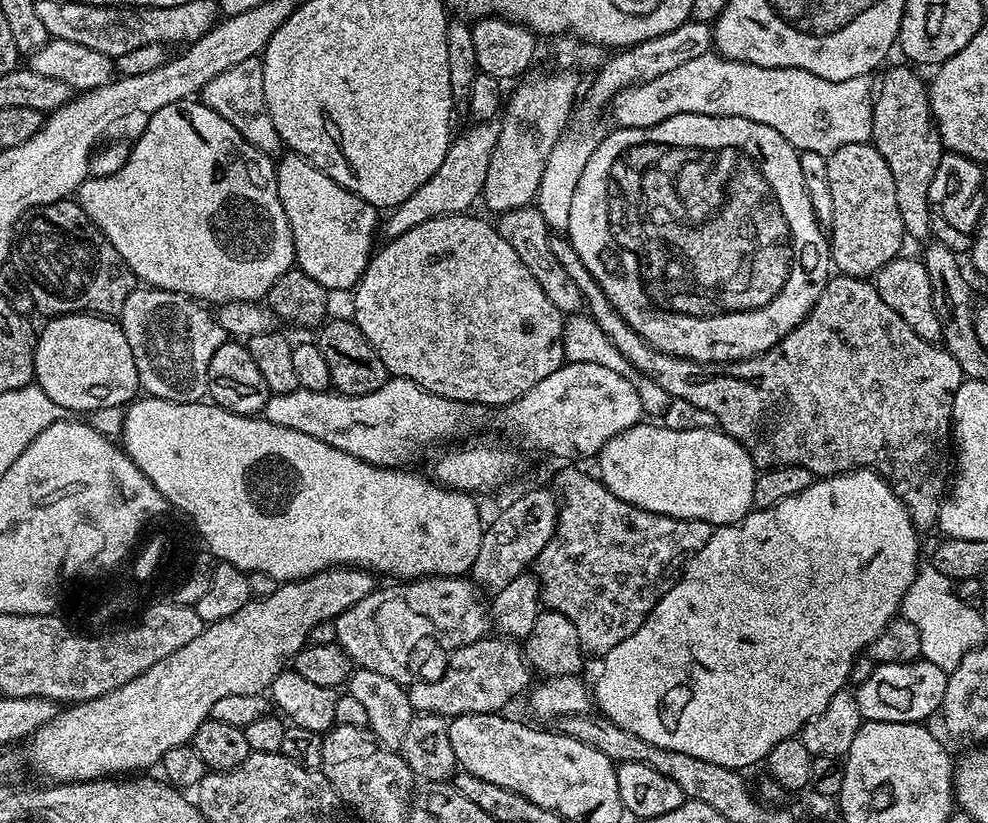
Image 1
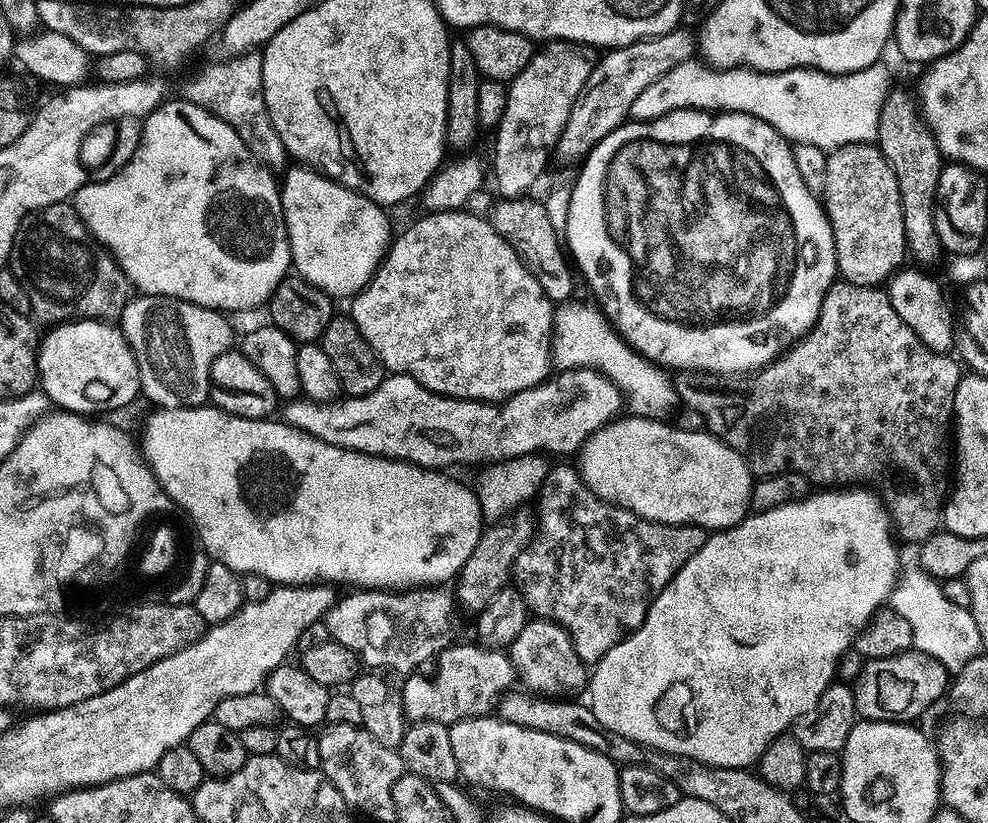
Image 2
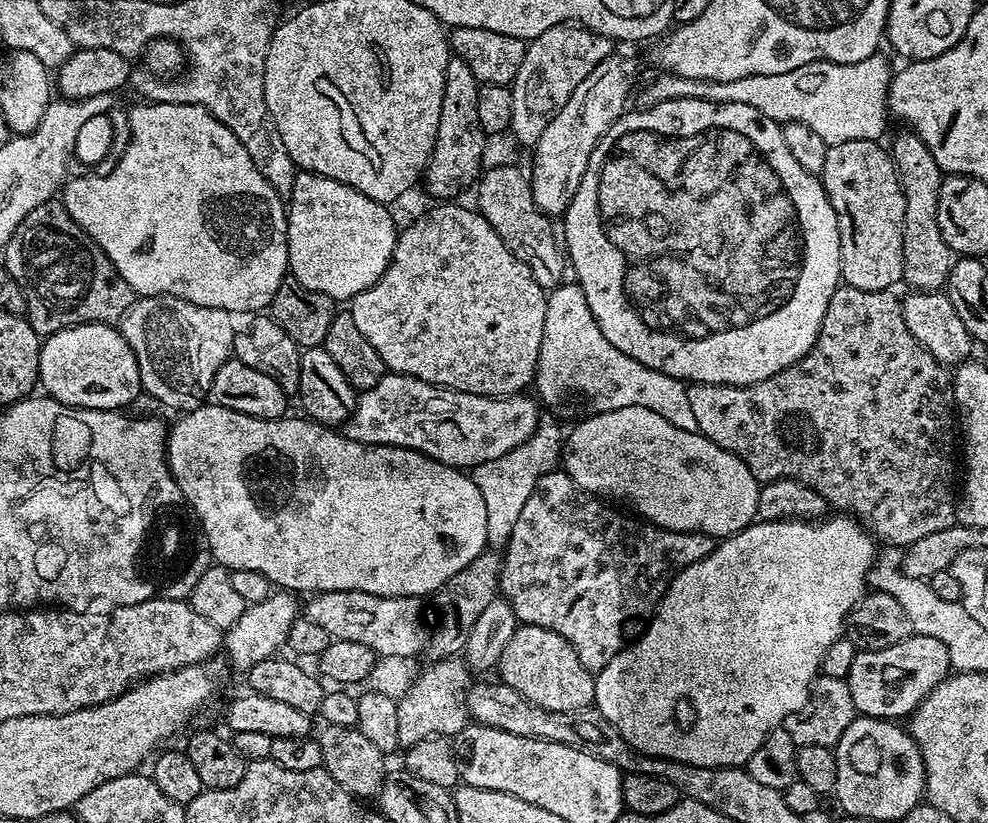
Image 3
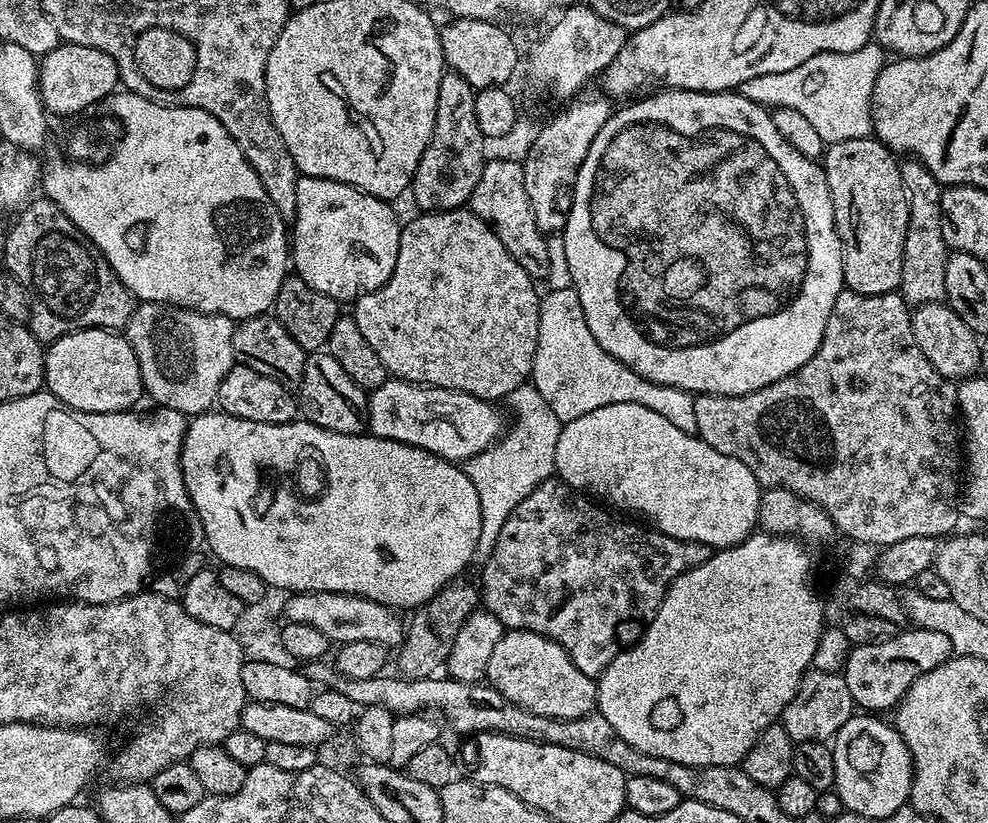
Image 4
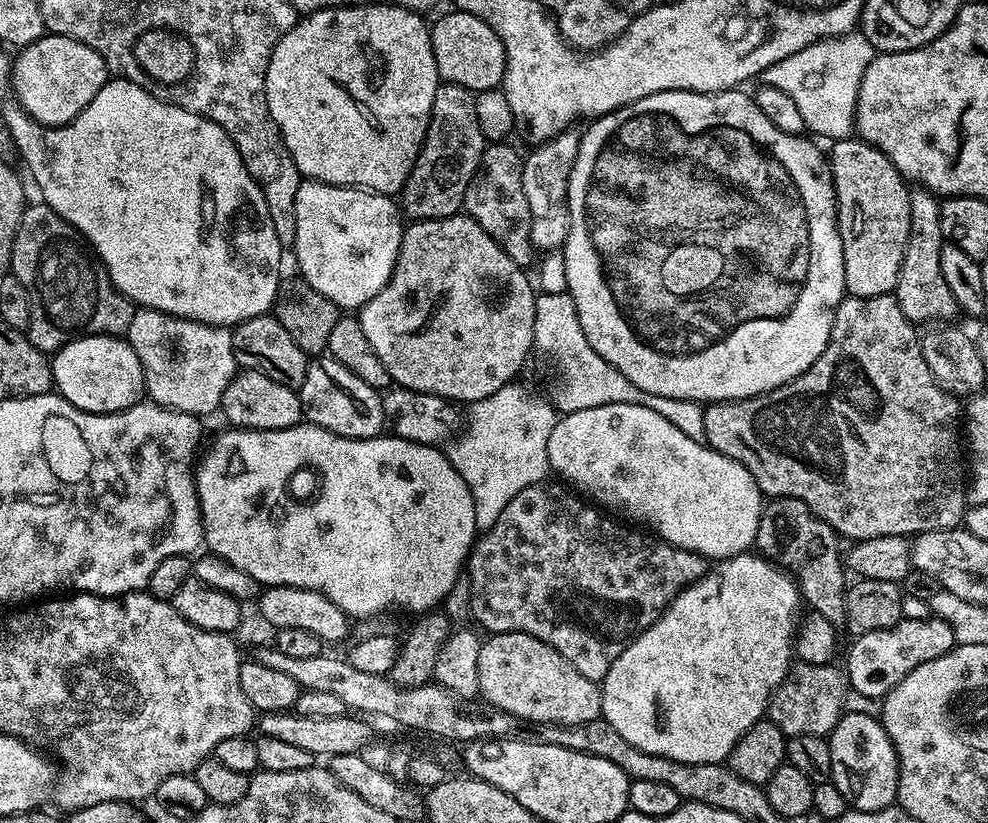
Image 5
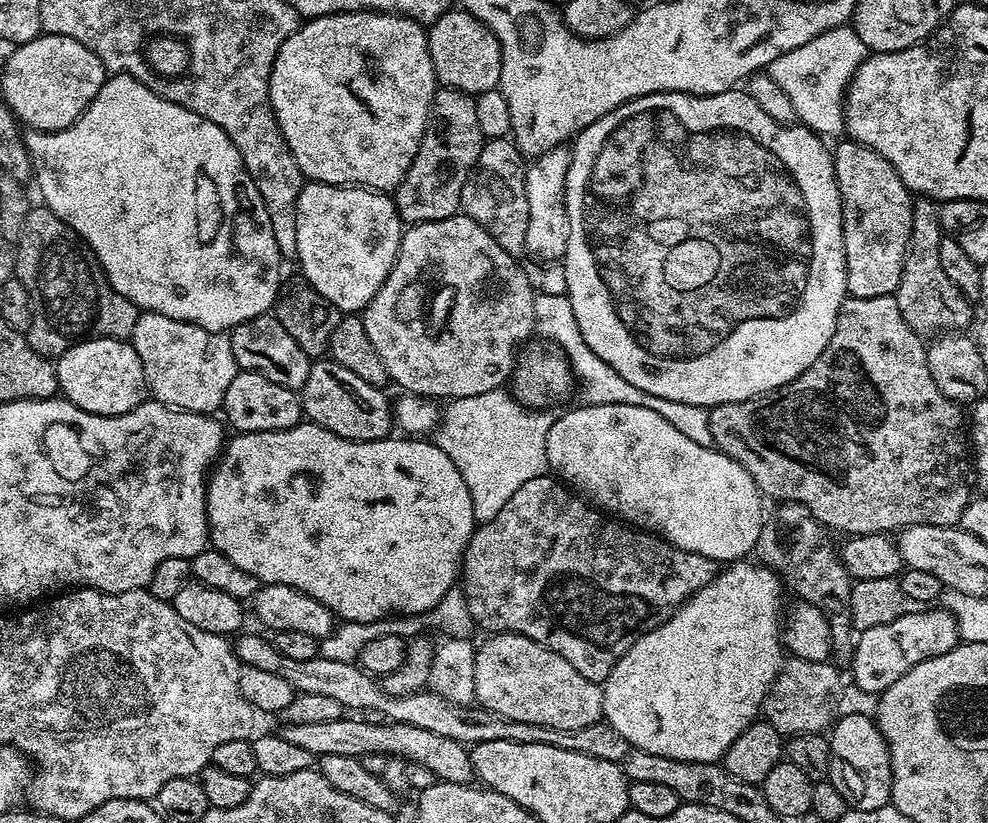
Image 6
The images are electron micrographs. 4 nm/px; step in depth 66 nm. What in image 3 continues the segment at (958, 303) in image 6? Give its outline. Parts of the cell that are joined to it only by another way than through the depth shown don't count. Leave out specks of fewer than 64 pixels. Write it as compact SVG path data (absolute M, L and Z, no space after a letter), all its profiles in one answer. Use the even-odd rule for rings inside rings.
M903 130L890 143L890 155L896 162L898 182L904 191L906 214L902 226L902 258L904 259L905 285L917 292L938 292L947 285L948 275L954 263L954 253L946 246L942 230L938 230L938 190L942 173L934 154L911 130Z

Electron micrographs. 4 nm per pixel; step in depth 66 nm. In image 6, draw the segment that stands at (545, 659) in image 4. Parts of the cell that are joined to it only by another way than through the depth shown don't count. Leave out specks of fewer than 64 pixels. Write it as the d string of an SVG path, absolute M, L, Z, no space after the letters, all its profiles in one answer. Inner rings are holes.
M498 632L487 637L484 645L476 648L474 662L475 703L481 708L514 722L546 726L554 730L582 730L582 726L601 723L604 714L604 690L590 682L554 650L520 636L516 632Z

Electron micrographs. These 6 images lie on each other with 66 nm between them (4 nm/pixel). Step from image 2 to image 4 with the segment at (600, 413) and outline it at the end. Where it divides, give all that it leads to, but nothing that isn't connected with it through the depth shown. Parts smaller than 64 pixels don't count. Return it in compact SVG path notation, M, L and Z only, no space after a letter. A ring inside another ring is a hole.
M389 378L369 395L367 431L383 440L418 446L444 460L465 462L474 455L482 454L504 435L506 420L504 424L504 420L496 408L499 407L495 403L479 400L477 396L471 396L458 390L429 388L426 384L412 384L408 380Z

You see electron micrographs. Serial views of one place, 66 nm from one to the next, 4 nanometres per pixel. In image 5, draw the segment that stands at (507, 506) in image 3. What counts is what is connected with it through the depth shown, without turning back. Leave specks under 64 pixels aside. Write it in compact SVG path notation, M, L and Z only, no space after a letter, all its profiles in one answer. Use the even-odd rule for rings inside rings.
M513 382L502 386L489 398L476 401L470 406L470 430L462 438L459 437L446 452L451 465L462 475L467 488L474 498L475 526L477 531L485 532L494 526L502 510L511 498L530 485L541 483L549 473L549 440L559 415L552 403L545 397L538 397L530 392L521 382Z

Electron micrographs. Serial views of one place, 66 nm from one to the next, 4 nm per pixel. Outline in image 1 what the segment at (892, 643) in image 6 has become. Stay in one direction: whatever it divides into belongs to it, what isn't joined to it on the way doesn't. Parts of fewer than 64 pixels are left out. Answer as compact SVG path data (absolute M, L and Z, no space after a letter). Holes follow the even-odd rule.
M905 658L903 660L889 660L877 663L877 668L860 684L860 689L855 689L854 695L858 702L858 710L865 721L877 720L891 724L914 724L927 721L927 716L932 716L941 711L944 702L944 691L948 685L948 673L942 671L934 662L923 658Z

